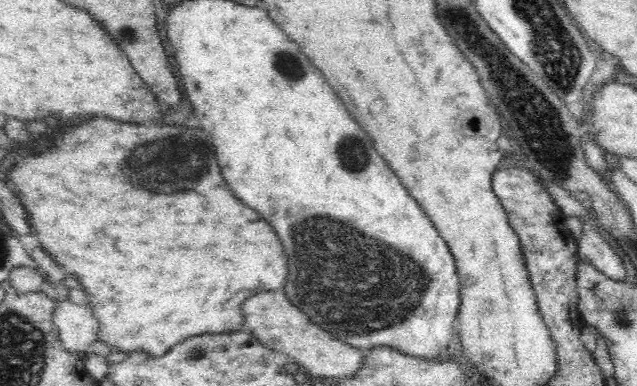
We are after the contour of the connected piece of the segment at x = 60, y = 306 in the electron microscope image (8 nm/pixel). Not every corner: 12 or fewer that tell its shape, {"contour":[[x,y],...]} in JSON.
{"contour":[[58,301],[53,323],[67,351],[89,352],[99,321],[89,306]]}

